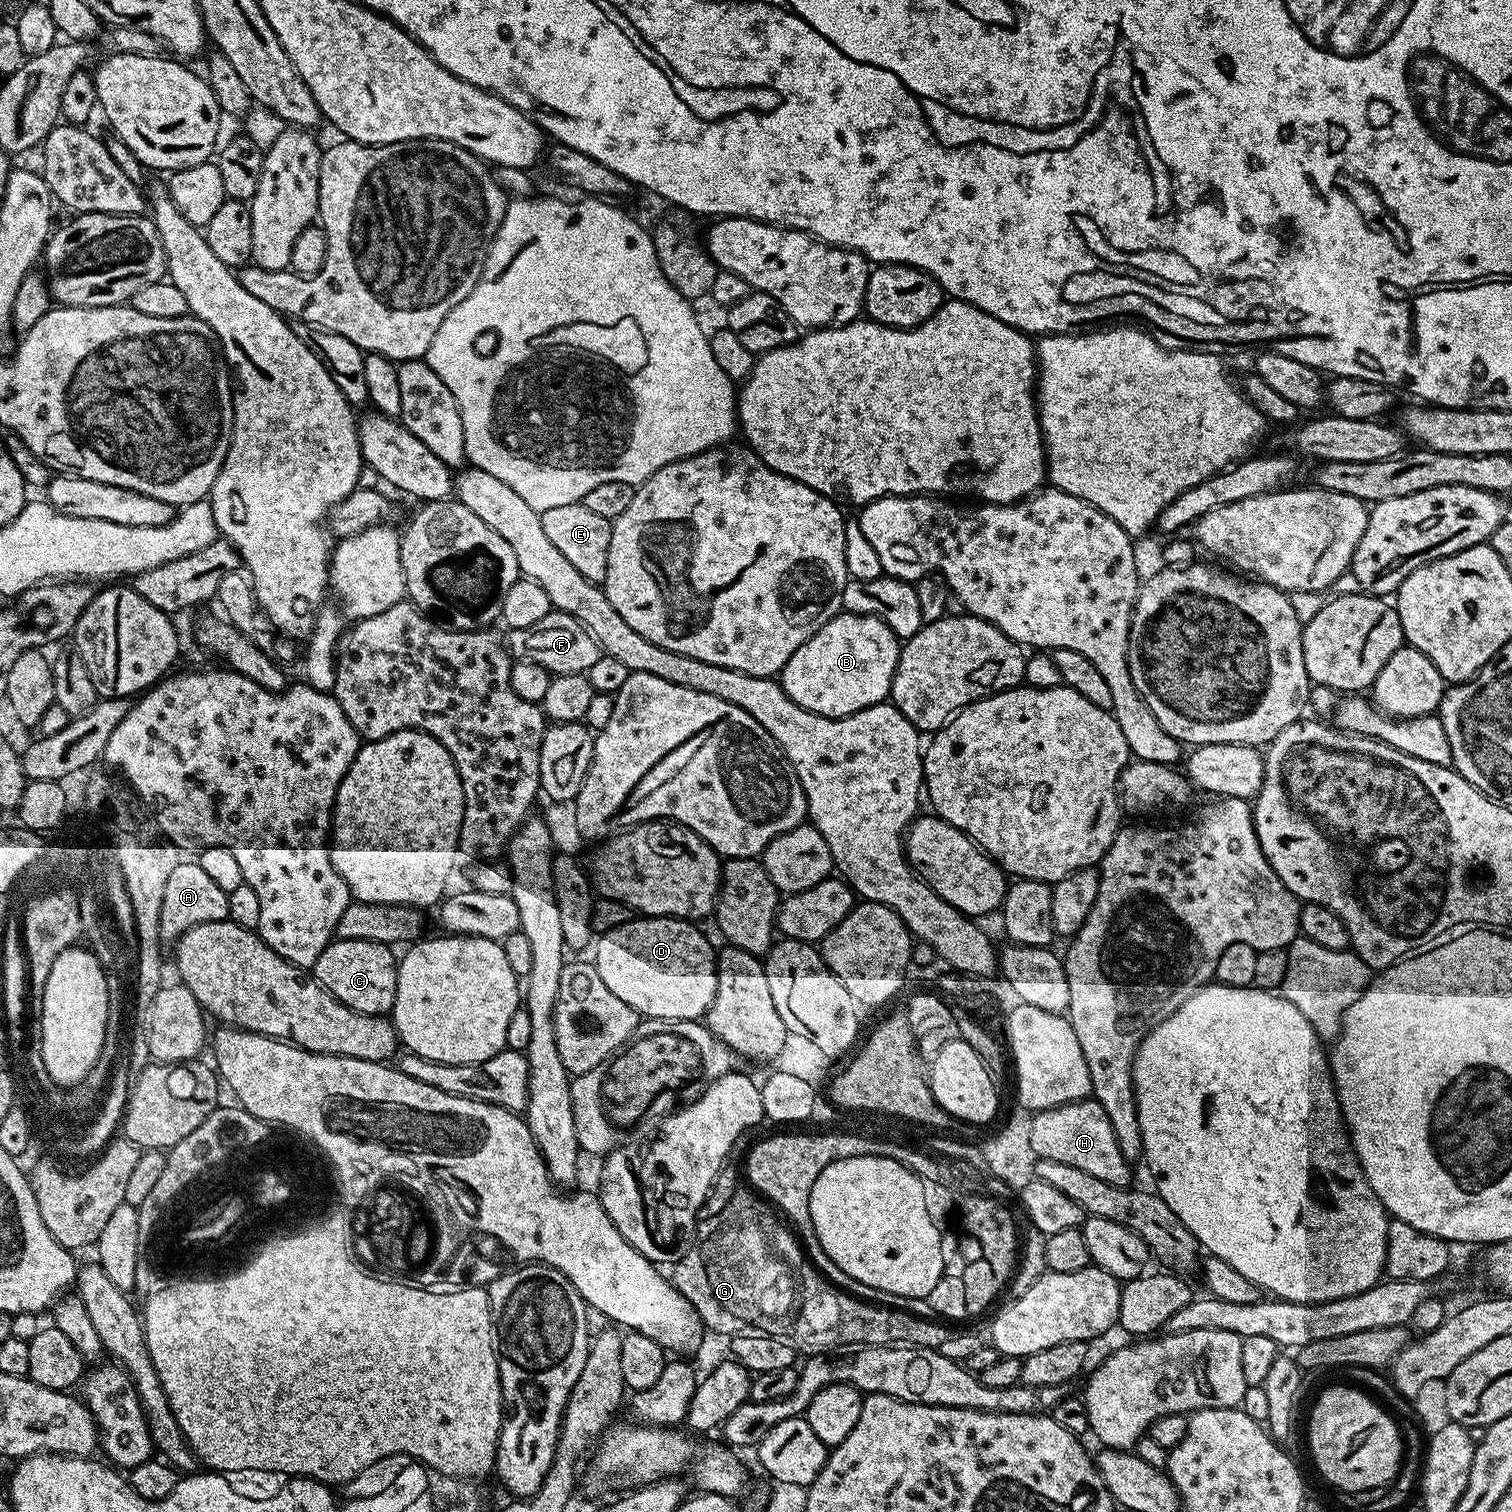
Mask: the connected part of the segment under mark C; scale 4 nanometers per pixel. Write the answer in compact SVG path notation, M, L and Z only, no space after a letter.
M336 938L318 954L310 972L335 1000L350 1006L350 1010L367 1016L384 1016L391 1013L396 997L398 956L392 952L395 951L386 944Z

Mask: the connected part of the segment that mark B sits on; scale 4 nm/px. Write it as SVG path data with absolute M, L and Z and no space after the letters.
M842 610L837 616L830 618L826 626L822 626L811 638L802 642L802 646L798 646L794 654L790 654L786 666L778 673L778 679L789 698L806 710L830 718L852 716L858 710L883 704L889 699L901 647L901 637L896 636L894 630L886 626L886 622L873 616L863 616Z

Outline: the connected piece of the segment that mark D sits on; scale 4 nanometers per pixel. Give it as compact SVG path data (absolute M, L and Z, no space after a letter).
M644 916L603 933L594 944L594 963L602 982L641 1017L700 1020L714 1002L718 952L692 924L675 916Z

